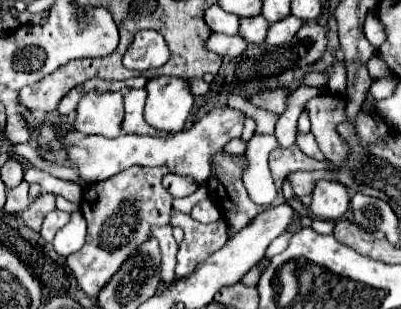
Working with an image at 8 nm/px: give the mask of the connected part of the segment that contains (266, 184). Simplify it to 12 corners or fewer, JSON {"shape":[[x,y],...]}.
{"shape":[[255,134],[243,154],[243,182],[255,204],[275,200],[267,156],[273,136]]}

